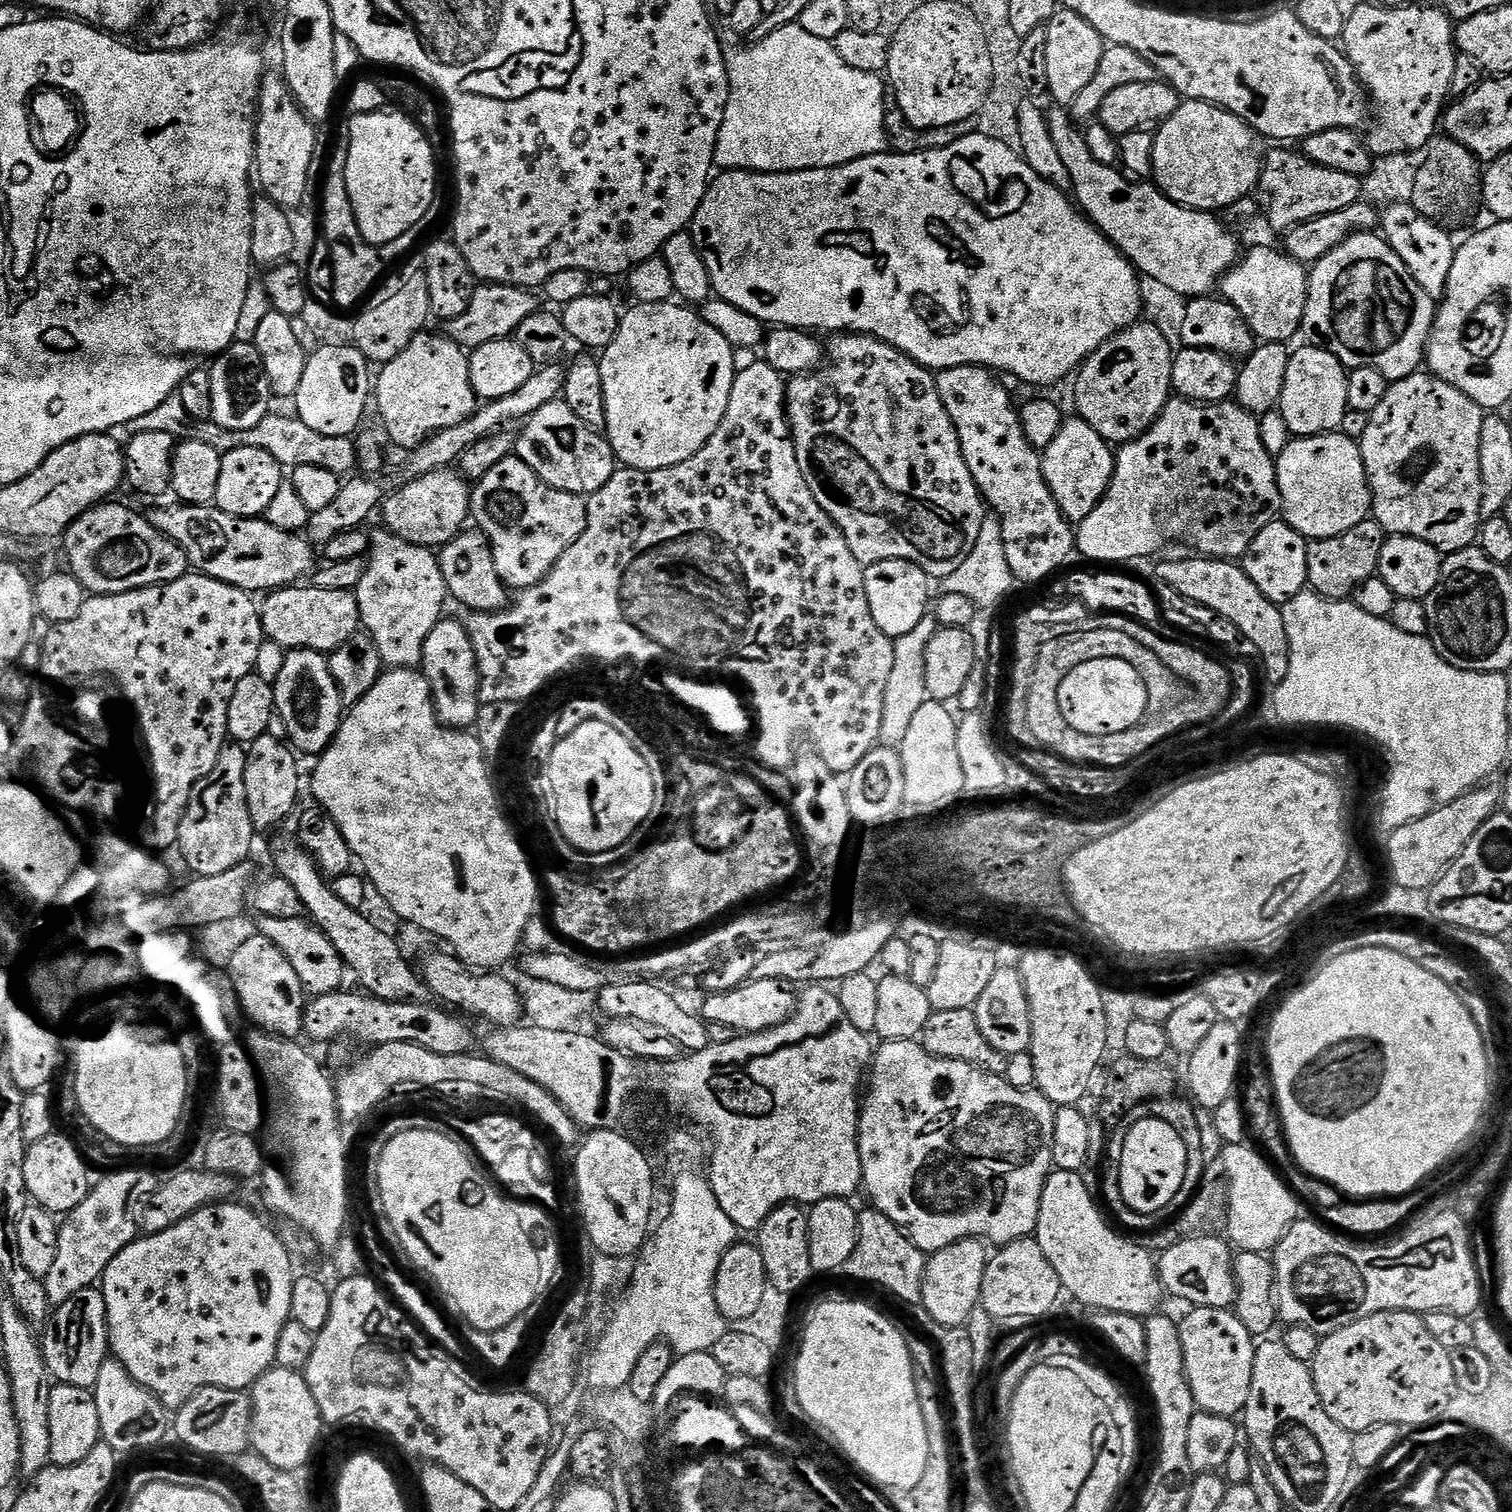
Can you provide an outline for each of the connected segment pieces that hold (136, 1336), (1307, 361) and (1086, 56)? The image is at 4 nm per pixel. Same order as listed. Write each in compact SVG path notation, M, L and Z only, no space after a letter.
M225 1202L223 1204L213 1204L210 1208L203 1208L194 1214L190 1214L190 1218L186 1218L182 1222L178 1222L174 1226L170 1226L170 1230L162 1230L162 1234L154 1234L153 1236L141 1235L133 1244L126 1246L114 1258L114 1262L110 1262L110 1266L106 1266L102 1277L102 1291L104 1301L106 1302L106 1314L108 1315L108 1343L110 1345L111 1355L118 1361L122 1362L122 1366L126 1366L126 1370L134 1382L138 1382L146 1390L150 1390L160 1401L166 1406L181 1406L191 1399L198 1390L203 1388L225 1388L226 1390L238 1390L239 1392L251 1389L258 1378L262 1378L262 1374L266 1374L276 1362L276 1351L278 1350L278 1338L282 1335L282 1326L286 1326L288 1321L292 1319L290 1314L290 1294L292 1293L292 1282L294 1279L294 1271L292 1272L292 1256L287 1243L283 1239L276 1237L276 1232L263 1220L260 1216L255 1216L248 1208L243 1208L237 1202Z
M1303 346L1291 353L1288 357L1288 366L1286 368L1286 386L1282 386L1282 398L1278 405L1278 411L1286 418L1286 426L1290 426L1293 437L1301 436L1323 436L1326 432L1334 432L1342 426L1342 418L1346 418L1346 414L1350 411L1348 406L1348 395L1346 394L1346 386L1348 385L1349 369L1345 368L1343 362L1334 354L1330 354L1325 348L1313 348L1311 346Z
M1061 7L1051 16L1046 30L1046 79L1048 79L1049 97L1056 100L1060 106L1071 106L1074 98L1094 79L1098 66L1102 63L1102 56L1106 41L1086 18L1074 14L1066 7Z

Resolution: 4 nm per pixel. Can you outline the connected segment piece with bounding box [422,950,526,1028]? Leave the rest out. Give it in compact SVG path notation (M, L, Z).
M443 951L430 953L422 967L422 979L428 985L429 993L433 997L437 996L437 1001L469 1017L481 1016L496 1028L515 1028L525 1019L525 1001L521 989L516 989L506 977L500 976L504 974L481 974L451 951Z

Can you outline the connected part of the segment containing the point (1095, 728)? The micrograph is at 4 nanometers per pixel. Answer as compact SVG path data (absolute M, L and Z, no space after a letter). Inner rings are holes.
M1098 658L1094 662L1075 665L1074 670L1066 674L1062 686L1058 686L1058 706L1062 706L1062 715L1066 717L1066 722L1070 722L1074 730L1082 730L1082 734L1115 734L1130 730L1145 719L1148 712L1148 687L1139 677L1139 671L1126 661Z

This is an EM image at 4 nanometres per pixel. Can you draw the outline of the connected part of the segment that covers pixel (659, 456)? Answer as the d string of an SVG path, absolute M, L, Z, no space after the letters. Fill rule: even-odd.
M636 302L632 306L629 312L625 311L621 315L618 334L614 334L614 342L610 342L610 346L603 349L599 357L602 394L606 394L606 422L608 423L606 439L612 446L612 453L623 467L638 470L662 470L666 466L678 466L678 462L686 462L686 458L698 454L698 450L706 446L710 434L718 430L718 422L722 422L722 414L726 414L726 406L730 402L730 390L734 386L734 378L737 374L734 368L733 347L730 342L726 342L726 338L722 338L722 334L718 334L718 330L714 330L714 326L710 326L700 317L699 311L683 303L642 304Z

